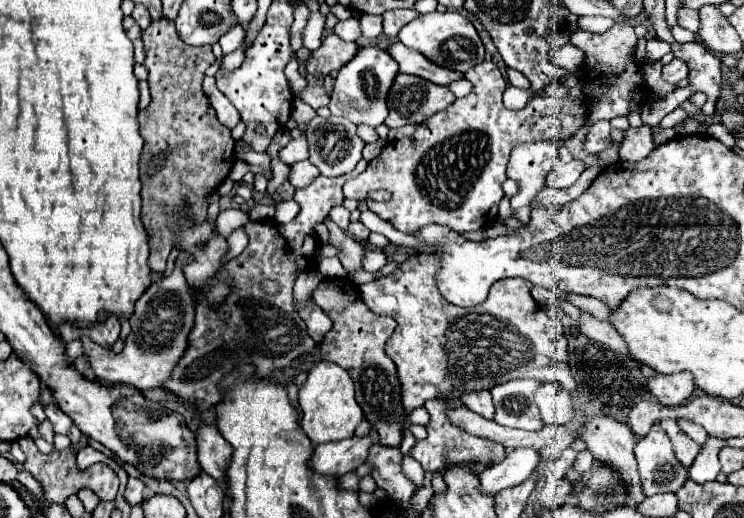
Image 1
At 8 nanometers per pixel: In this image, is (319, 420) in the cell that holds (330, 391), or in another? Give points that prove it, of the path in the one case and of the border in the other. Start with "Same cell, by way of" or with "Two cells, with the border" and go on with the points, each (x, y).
Same cell, by way of (330, 410)

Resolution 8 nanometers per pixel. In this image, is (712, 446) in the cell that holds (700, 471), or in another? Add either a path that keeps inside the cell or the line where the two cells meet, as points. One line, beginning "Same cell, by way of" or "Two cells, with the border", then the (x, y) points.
Same cell, by way of (703, 459)

